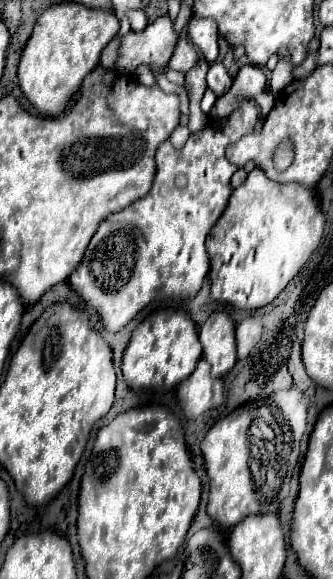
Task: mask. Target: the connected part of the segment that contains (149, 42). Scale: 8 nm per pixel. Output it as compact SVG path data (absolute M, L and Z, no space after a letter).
M160 16L152 24L148 24L142 32L128 32L122 38L122 44L120 44L120 60L118 60L116 66L122 72L132 72L140 64L146 64L152 70L164 70L166 64L168 64L168 60L174 54L176 44L178 44L178 34L174 30L174 22L170 20L170 16Z

